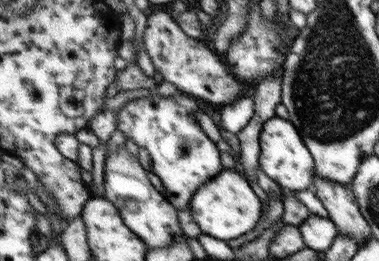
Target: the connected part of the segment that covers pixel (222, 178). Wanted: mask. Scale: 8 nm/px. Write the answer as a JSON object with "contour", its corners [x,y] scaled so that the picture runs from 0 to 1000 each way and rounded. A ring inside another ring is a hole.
{"contour":[[[588,648],[551,697],[530,709],[501,766],[499,801],[517,862],[533,877],[533,893],[570,908],[570,916],[623,916],[654,885],[670,877],[670,862],[686,839],[691,793],[675,739],[660,724],[654,686],[625,648]]]}

